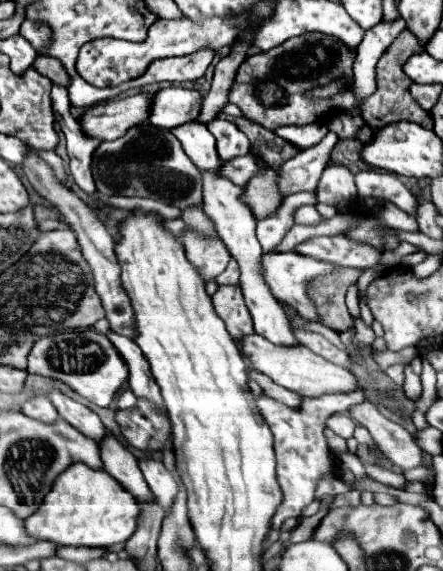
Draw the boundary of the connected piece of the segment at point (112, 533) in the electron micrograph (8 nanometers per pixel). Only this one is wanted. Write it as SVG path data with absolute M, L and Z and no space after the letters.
M77 462L57 476L39 510L33 516L25 518L25 530L35 540L51 540L59 546L109 548L131 538L137 516L139 504L129 492L119 486L119 482L105 474L105 470L93 470Z

